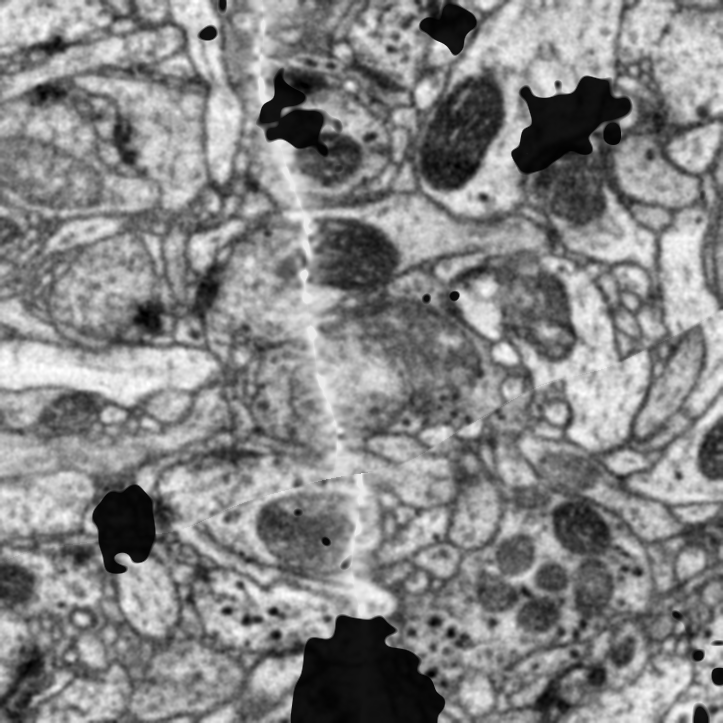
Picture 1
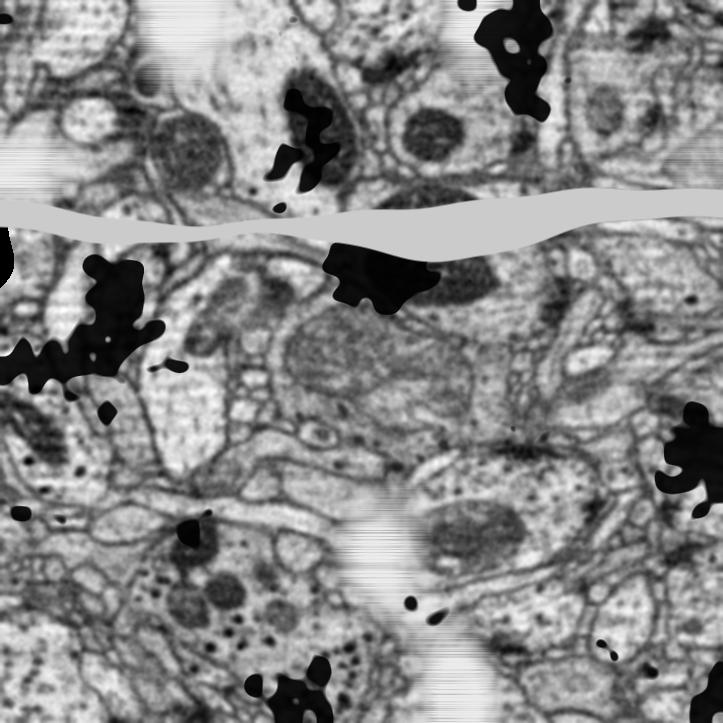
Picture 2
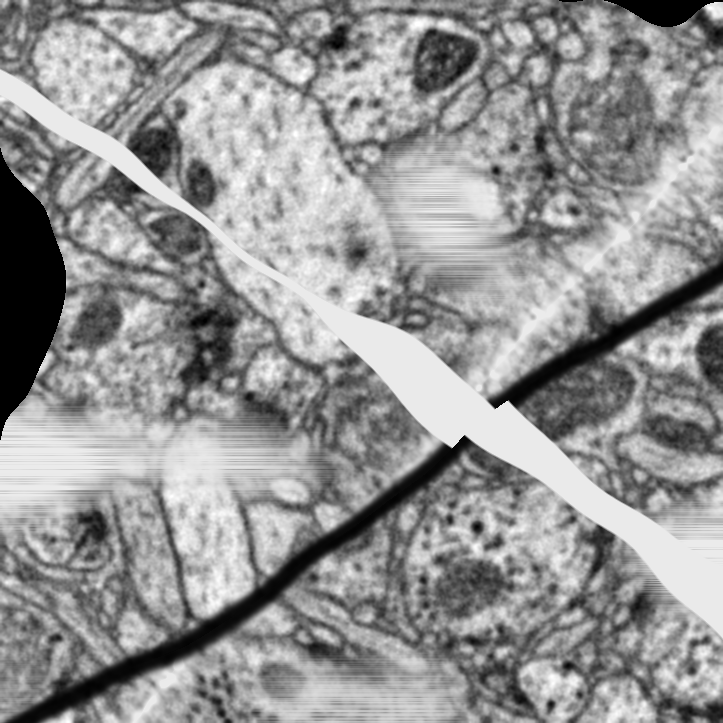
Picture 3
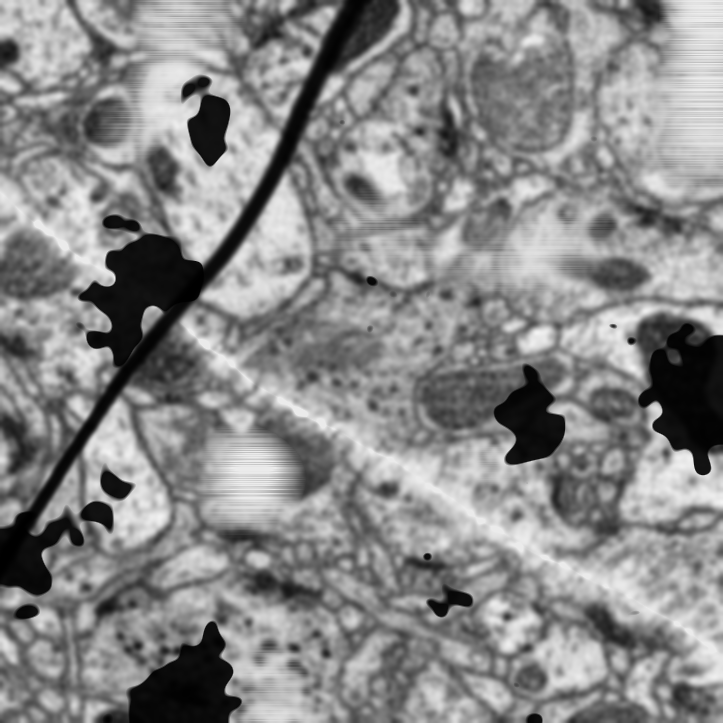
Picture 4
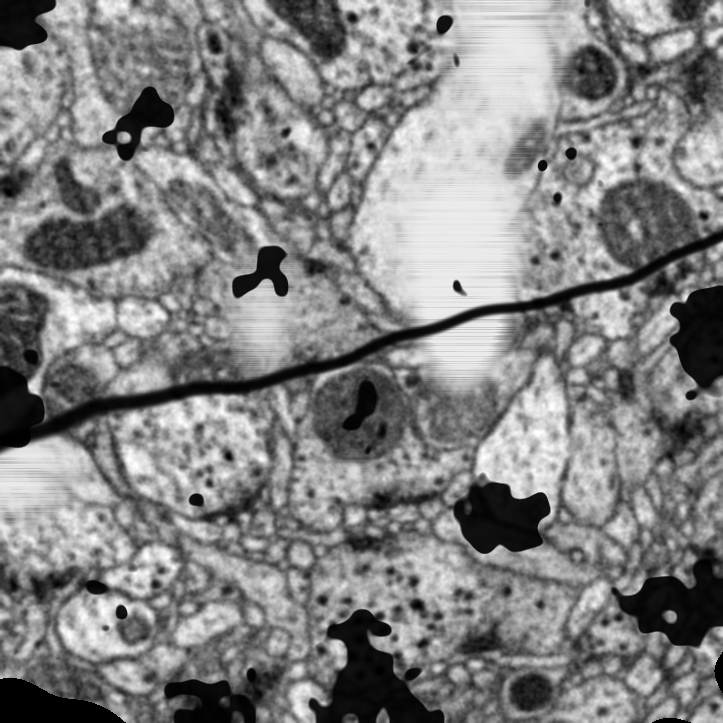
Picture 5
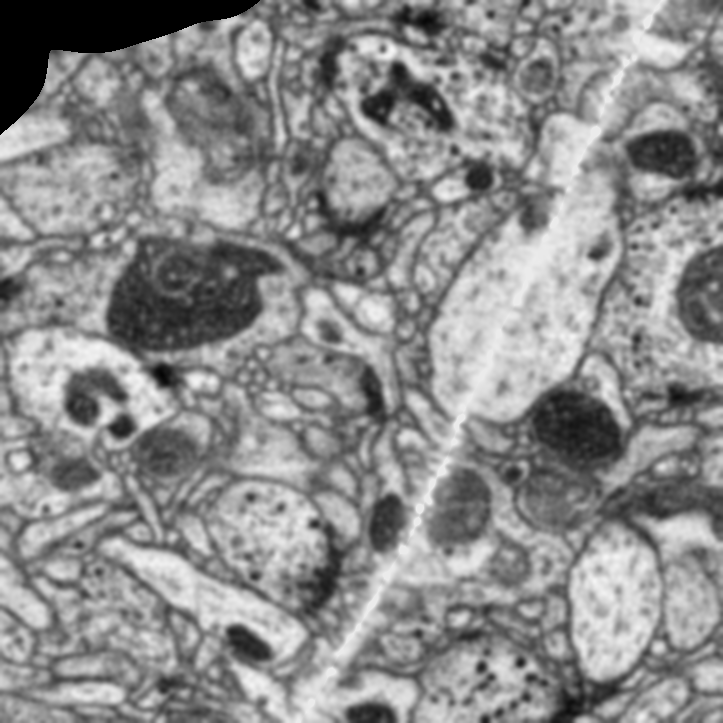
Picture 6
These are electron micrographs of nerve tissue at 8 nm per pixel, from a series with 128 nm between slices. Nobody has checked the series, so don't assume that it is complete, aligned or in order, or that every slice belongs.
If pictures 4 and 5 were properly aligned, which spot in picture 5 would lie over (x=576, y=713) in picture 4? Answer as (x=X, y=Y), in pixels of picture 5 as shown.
(x=87, y=663)

